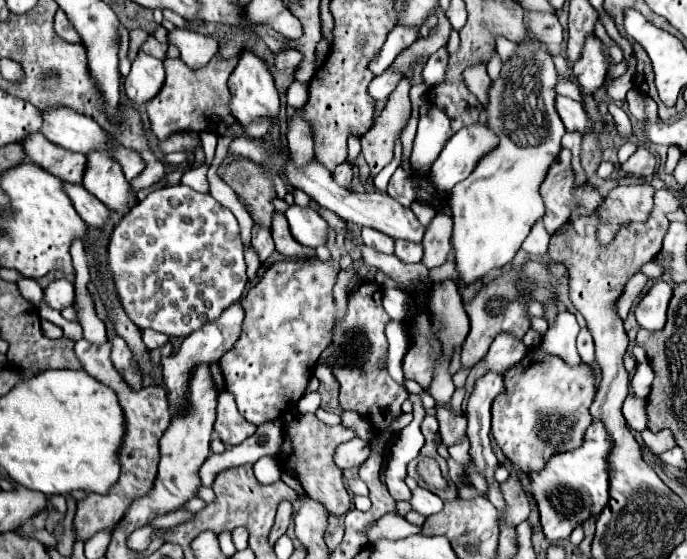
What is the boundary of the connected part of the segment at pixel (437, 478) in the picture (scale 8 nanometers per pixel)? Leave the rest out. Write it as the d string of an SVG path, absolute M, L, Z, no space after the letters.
M422 458L416 470L418 470L418 476L420 476L426 484L430 484L430 486L434 486L434 488L438 488L438 490L446 490L446 488L448 488L448 482L446 482L446 478L442 476L440 466L438 466L438 462L436 462L434 458Z

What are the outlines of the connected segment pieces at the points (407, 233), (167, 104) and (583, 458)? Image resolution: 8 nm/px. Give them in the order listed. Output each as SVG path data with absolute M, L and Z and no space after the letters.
M286 156L286 180L288 180L290 186L304 190L304 192L306 192L312 200L316 200L320 206L336 212L338 216L342 216L342 218L348 220L348 222L354 222L354 224L358 224L358 226L376 228L376 230L388 234L388 236L394 238L394 240L402 238L402 240L418 242L418 244L420 244L422 238L424 238L426 226L422 226L422 224L418 222L418 218L414 216L414 212L412 212L410 208L404 208L404 206L396 204L396 200L392 200L388 194L382 194L382 192L356 194L356 192L352 192L352 190L340 188L340 186L332 180L330 172L328 172L322 164L318 164L316 158L312 158L306 166L298 168L298 166L292 166L290 156Z
M240 54L232 56L232 60L220 60L220 56L214 56L206 68L198 70L190 69L180 58L166 58L163 61L166 74L164 84L160 92L146 104L152 130L158 136L158 140L164 140L178 132L214 132L216 136L250 138L242 130L240 122L228 112L230 92L226 80L234 72L238 56Z
M594 420L580 448L552 456L542 472L530 474L530 492L538 504L542 530L548 542L560 542L568 538L578 524L588 520L588 516L598 516L604 510L610 500L608 456L612 446L612 438L608 436L604 424L600 424L600 420Z

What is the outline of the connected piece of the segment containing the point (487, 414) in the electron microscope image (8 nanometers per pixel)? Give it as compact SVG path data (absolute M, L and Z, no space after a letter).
M486 372L482 378L476 380L476 386L470 394L470 400L468 400L468 438L470 438L470 456L476 464L476 468L480 470L480 474L488 480L488 492L486 492L486 498L496 506L498 512L504 512L506 504L504 504L504 498L502 498L502 492L500 492L500 482L494 478L496 474L496 468L500 466L494 452L492 452L491 446L491 408L492 400L504 390L504 382L502 382L502 376L500 374L494 374L494 372Z

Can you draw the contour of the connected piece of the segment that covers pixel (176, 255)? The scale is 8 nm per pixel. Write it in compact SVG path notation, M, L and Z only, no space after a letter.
M184 184L158 188L138 202L130 214L114 226L108 260L128 318L138 328L152 328L172 338L190 336L196 328L216 320L222 310L242 298L248 282L244 244L236 216L210 194L200 194Z

